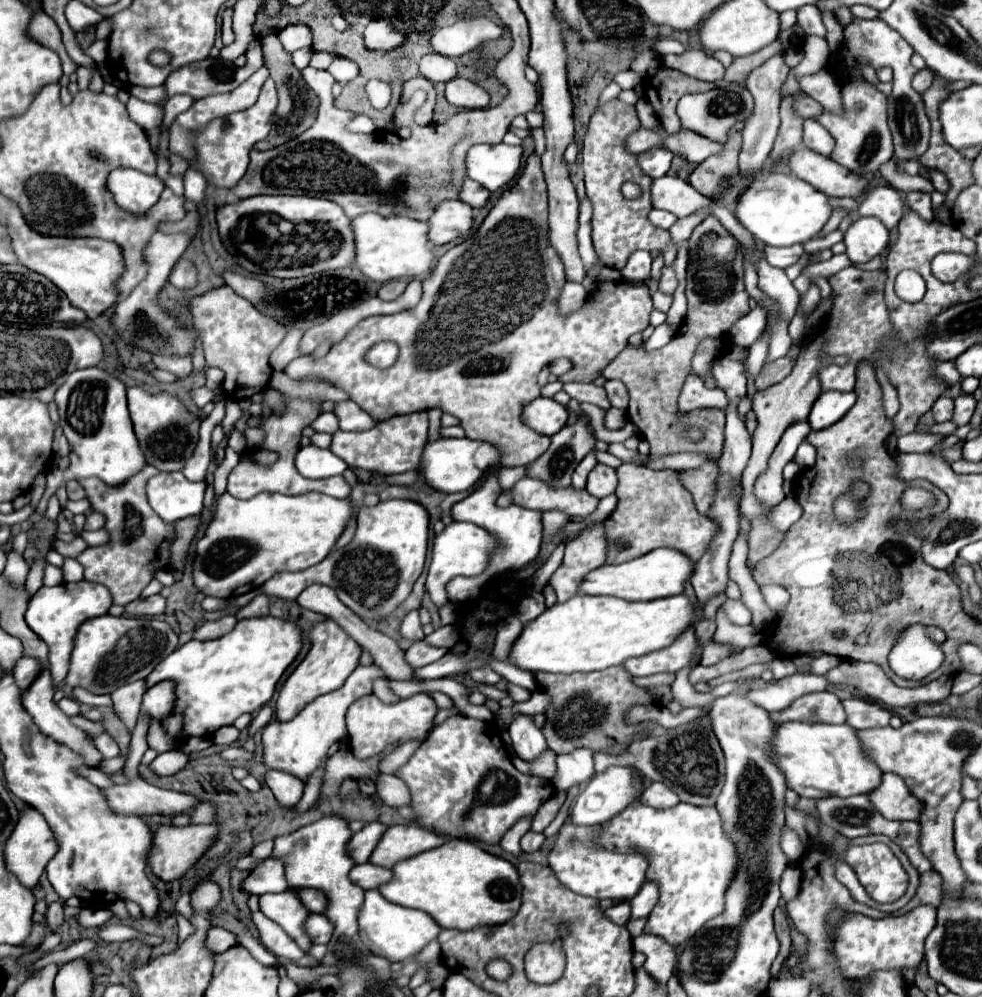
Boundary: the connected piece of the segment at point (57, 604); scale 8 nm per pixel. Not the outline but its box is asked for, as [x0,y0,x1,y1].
[26,581,112,687]

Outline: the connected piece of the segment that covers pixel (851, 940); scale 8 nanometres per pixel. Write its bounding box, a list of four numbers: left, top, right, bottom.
[832,905,936,979]

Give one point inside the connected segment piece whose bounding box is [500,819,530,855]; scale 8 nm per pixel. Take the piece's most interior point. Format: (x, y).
(510, 842)

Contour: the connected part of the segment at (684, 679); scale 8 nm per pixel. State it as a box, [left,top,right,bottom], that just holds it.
[672,665,738,707]

